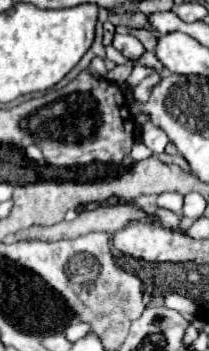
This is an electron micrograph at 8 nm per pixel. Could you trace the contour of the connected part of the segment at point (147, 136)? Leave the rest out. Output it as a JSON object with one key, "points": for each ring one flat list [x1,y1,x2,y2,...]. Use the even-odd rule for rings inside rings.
{"points":[[146,122,144,128,142,128,142,142,154,152,154,154,160,154,164,152,166,144,168,144,168,136,166,132,162,132,160,128,156,128,154,124]]}

